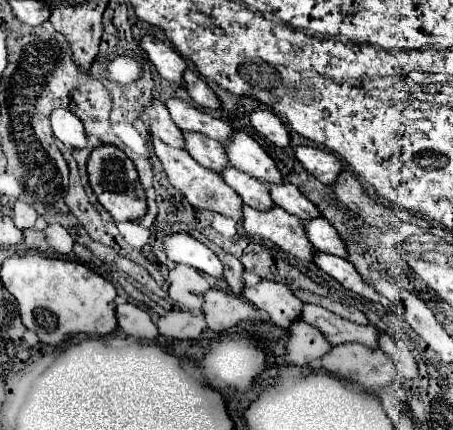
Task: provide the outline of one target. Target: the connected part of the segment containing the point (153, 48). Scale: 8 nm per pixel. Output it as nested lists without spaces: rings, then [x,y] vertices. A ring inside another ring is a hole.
[[[143,36],[141,48],[147,52],[151,64],[155,66],[155,70],[159,72],[161,78],[183,84],[183,72],[185,72],[187,64],[173,46],[167,46],[157,36]]]

